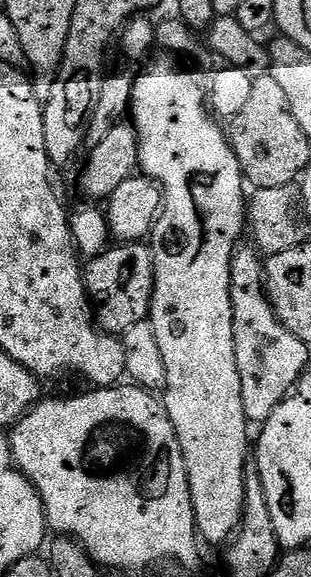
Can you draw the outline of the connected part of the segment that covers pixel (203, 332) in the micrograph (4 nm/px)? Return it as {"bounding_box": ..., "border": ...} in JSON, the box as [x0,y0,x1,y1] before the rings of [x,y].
{"bounding_box":[130,54,250,544],"border":[[[164,54],[161,57],[161,60],[153,59],[147,65],[149,68],[141,76],[135,77],[130,105],[130,123],[136,129],[136,137],[140,143],[139,171],[149,180],[155,180],[162,193],[162,211],[152,226],[150,237],[150,247],[154,258],[154,286],[152,287],[152,304],[148,307],[148,319],[152,322],[154,338],[158,338],[158,350],[162,350],[162,362],[166,366],[166,382],[162,389],[162,403],[164,411],[167,412],[170,422],[174,426],[186,462],[186,474],[190,482],[196,530],[203,539],[205,536],[210,543],[220,544],[223,540],[231,541],[235,537],[240,527],[240,519],[244,516],[244,461],[250,456],[250,440],[248,444],[250,421],[246,418],[242,406],[242,378],[238,378],[238,362],[234,358],[234,314],[230,306],[230,262],[241,243],[240,235],[246,232],[246,192],[244,196],[246,181],[244,171],[240,168],[240,163],[234,154],[231,142],[228,141],[225,129],[210,115],[205,85],[196,81],[194,73],[179,68],[176,65],[179,63],[171,55]]]}

